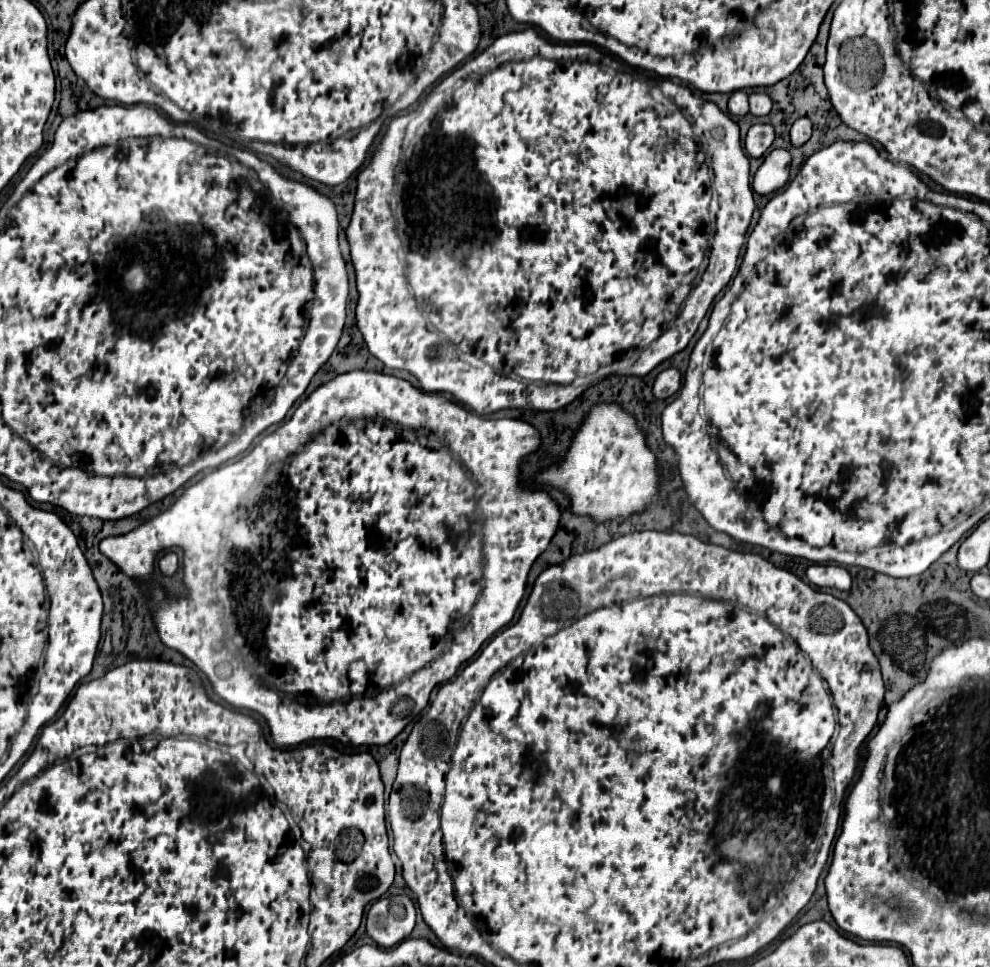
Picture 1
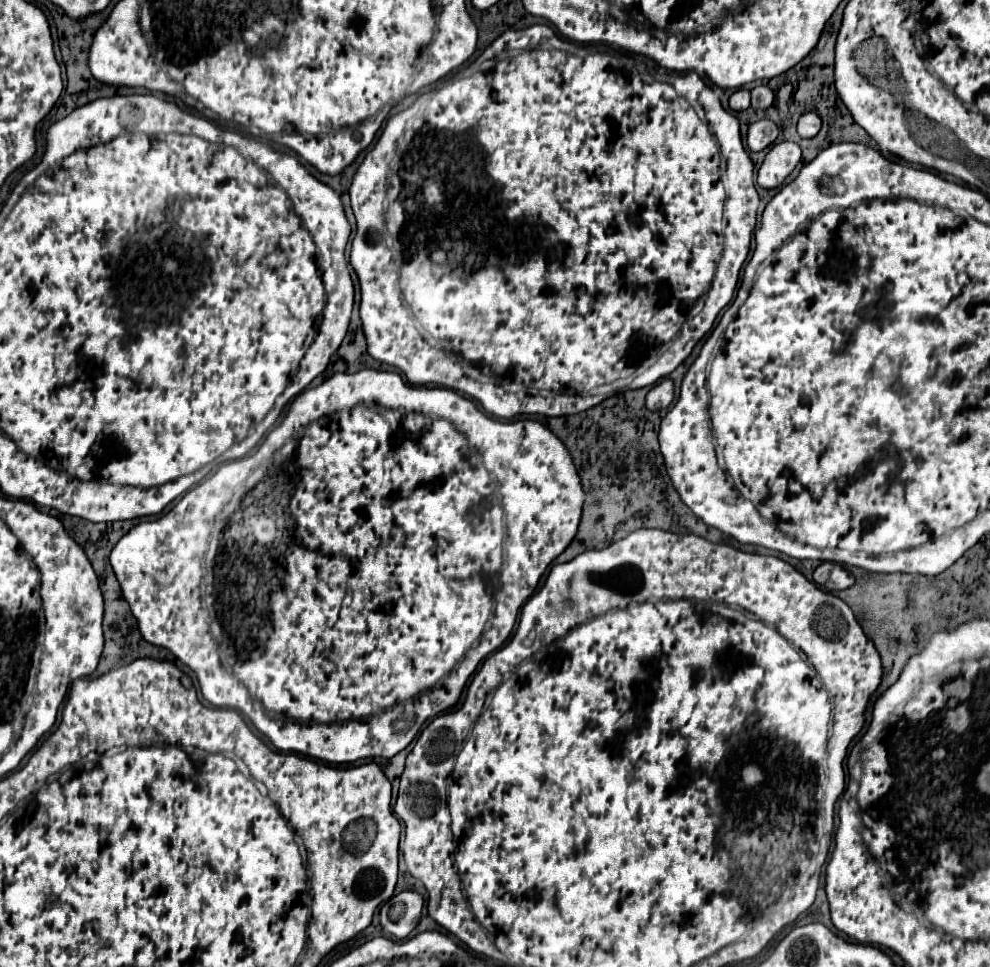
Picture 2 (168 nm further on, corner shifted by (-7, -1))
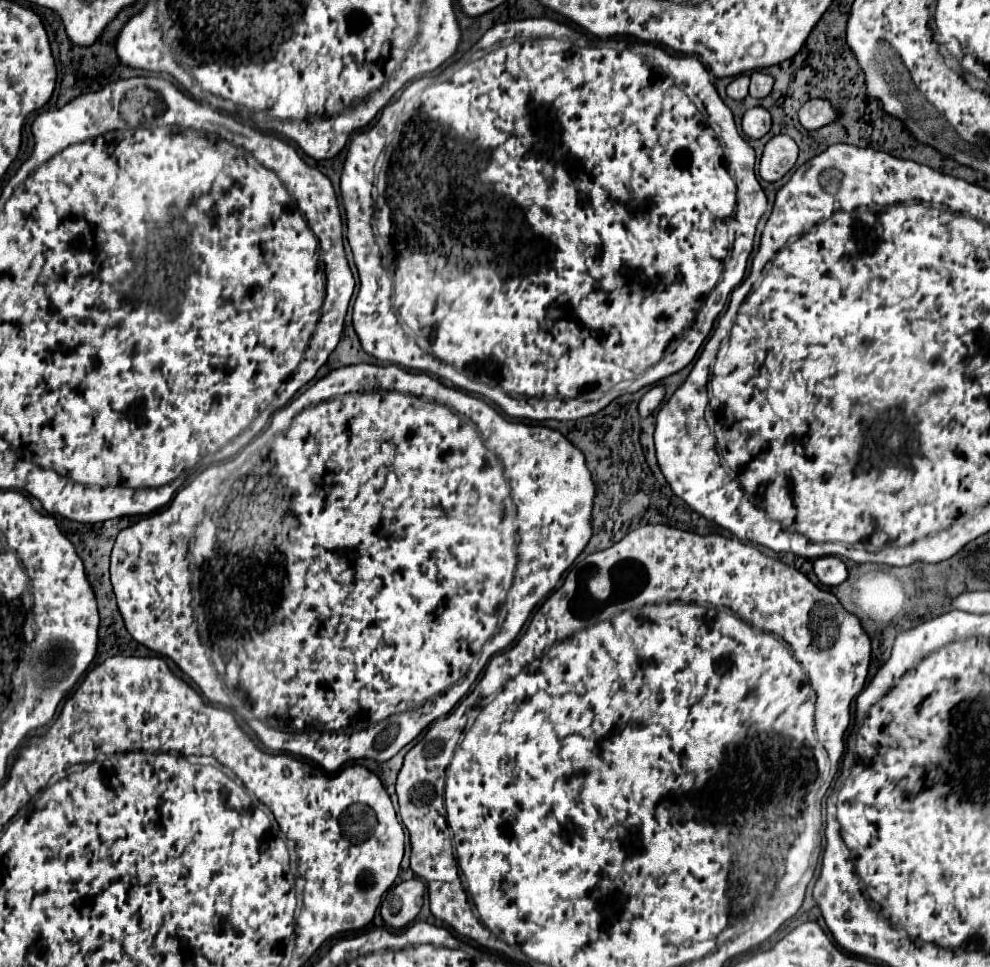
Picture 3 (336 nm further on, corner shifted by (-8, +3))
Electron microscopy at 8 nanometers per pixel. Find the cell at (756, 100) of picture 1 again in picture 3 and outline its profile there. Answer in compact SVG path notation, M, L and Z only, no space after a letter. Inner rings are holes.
M754 71L750 75L750 95L756 99L766 97L772 91L772 85L774 85L774 79L764 71Z

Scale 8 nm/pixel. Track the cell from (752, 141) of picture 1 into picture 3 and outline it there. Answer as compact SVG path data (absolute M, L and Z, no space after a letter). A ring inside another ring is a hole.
M752 107L742 117L742 131L752 139L764 137L770 131L770 127L772 127L772 119L764 107Z

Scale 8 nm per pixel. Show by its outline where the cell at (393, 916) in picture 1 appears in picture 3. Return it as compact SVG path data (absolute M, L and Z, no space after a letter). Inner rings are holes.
M420 879L402 881L386 891L380 905L382 919L394 929L402 929L418 915L420 901L424 901L424 883Z

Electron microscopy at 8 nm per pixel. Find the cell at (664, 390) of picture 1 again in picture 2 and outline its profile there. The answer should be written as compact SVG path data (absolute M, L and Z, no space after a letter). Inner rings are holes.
M665 377L663 381L659 381L649 393L647 393L647 407L651 411L661 411L665 407L669 407L675 399L675 387L673 381L669 377Z

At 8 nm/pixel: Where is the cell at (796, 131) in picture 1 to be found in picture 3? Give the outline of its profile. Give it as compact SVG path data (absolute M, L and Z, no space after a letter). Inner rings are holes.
M810 99L800 109L800 123L804 129L820 129L836 119L836 111L828 99Z

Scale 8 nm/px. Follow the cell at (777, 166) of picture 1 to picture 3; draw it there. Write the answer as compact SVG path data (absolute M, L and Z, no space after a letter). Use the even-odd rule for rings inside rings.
M774 135L766 145L760 161L760 177L764 181L782 179L798 159L798 145L788 135Z

